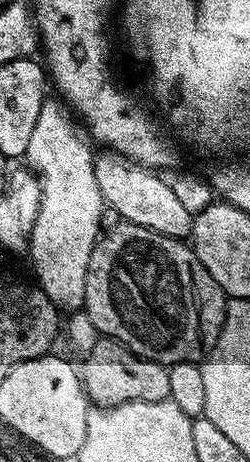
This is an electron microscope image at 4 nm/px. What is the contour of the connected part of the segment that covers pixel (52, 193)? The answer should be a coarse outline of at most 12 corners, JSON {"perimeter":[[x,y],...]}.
{"perimeter":[[44,98],[25,156],[40,183],[29,256],[75,313],[105,207],[93,145]]}

